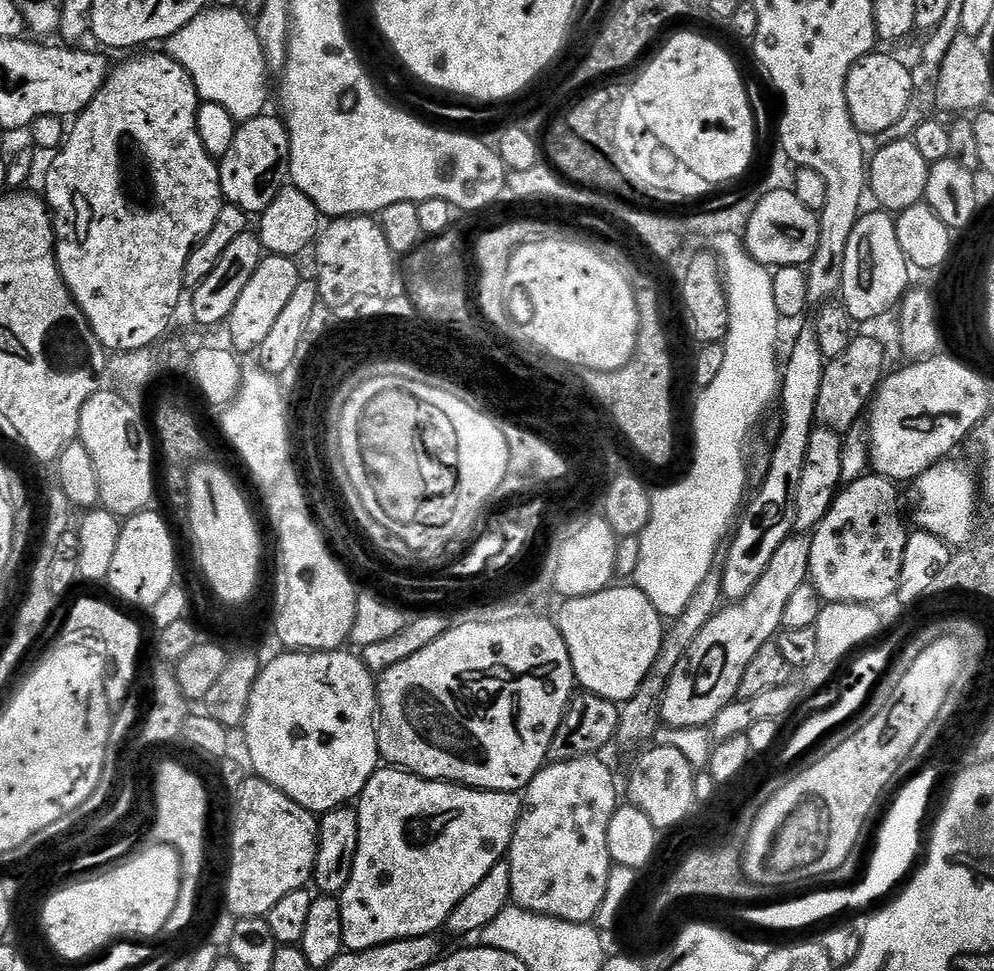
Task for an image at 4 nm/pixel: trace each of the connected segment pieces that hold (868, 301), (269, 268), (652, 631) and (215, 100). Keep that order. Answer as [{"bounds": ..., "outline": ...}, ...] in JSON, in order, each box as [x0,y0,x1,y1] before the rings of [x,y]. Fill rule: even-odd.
[{"bounds":[840,210,910,321],"outline":[[[883,210],[875,211],[865,211],[861,215],[846,242],[840,292],[843,306],[853,321],[876,320],[879,316],[886,315],[892,307],[893,311],[903,301],[910,288],[910,265],[902,254],[902,246],[898,246],[895,219]]]},{"bounds":[226,255,302,353],"outline":[[[265,255],[258,270],[254,270],[254,278],[246,282],[237,304],[234,305],[234,310],[230,310],[226,321],[228,336],[232,339],[231,347],[237,353],[255,353],[262,346],[262,342],[266,342],[266,337],[270,335],[275,320],[282,315],[286,302],[290,302],[290,297],[301,282],[302,273],[296,263],[297,261],[291,256]]]},{"bounds":[554,586,666,702],"outline":[[[635,586],[629,588],[603,588],[598,594],[579,596],[573,600],[565,599],[560,608],[560,617],[555,617],[554,623],[560,629],[562,638],[570,650],[570,662],[574,666],[577,685],[585,692],[593,692],[607,700],[625,702],[634,698],[642,680],[649,674],[654,660],[658,657],[666,631],[665,621],[654,610],[650,598],[642,594]]]},{"bounds":[166,7,270,122],"outline":[[[239,7],[209,8],[209,12],[193,15],[191,20],[181,23],[173,31],[166,41],[167,55],[173,56],[188,71],[201,101],[222,106],[222,110],[228,111],[237,122],[261,115],[268,104],[268,84],[264,75],[268,76],[270,71],[253,21]]]}]

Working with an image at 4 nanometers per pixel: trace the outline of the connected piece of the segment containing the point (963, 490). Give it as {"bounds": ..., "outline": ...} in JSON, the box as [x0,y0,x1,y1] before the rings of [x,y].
{"bounds":[914,458,978,546],"outline":[[[945,458],[938,464],[933,464],[921,474],[914,482],[916,488],[916,525],[917,529],[936,535],[949,546],[964,546],[972,539],[972,531],[976,528],[976,500],[978,504],[978,484],[960,464],[955,464],[955,459]]]}

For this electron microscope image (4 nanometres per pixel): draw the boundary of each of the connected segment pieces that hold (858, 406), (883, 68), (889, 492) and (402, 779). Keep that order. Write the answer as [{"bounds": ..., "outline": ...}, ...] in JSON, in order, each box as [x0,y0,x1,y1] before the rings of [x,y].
[{"bounds":[817,335,885,434],"outline":[[[857,335],[846,346],[846,350],[838,354],[838,358],[827,361],[824,365],[822,386],[818,389],[817,425],[837,434],[847,434],[857,427],[885,375],[883,346],[872,336]]]},{"bounds":[846,50,913,135],"outline":[[[880,50],[862,57],[852,67],[846,78],[846,102],[850,118],[861,134],[878,135],[902,118],[913,89],[911,74],[912,69],[908,64],[904,65],[892,56],[883,56]]]},{"bounds":[808,474,909,606],"outline":[[[865,474],[850,485],[841,487],[836,493],[836,499],[832,501],[830,510],[822,518],[822,522],[811,533],[810,539],[810,566],[808,567],[808,580],[816,588],[821,601],[829,604],[870,604],[880,606],[883,600],[892,600],[895,597],[899,586],[899,575],[902,572],[902,556],[905,553],[906,542],[909,536],[909,529],[904,529],[904,520],[900,517],[900,496],[896,493],[897,485],[893,481],[887,480],[884,476],[875,474]]]},{"bounds":[338,766,521,952],"outline":[[[391,766],[381,767],[366,782],[364,791],[358,797],[358,850],[354,854],[354,866],[350,870],[350,882],[346,882],[344,891],[338,899],[342,910],[342,938],[344,947],[349,952],[365,952],[395,940],[409,940],[415,936],[431,936],[439,933],[447,925],[450,914],[494,866],[501,863],[508,855],[508,847],[514,838],[516,823],[520,817],[521,797],[514,792],[482,792],[479,788],[466,788],[463,784],[450,784],[447,780],[423,780],[413,772],[406,772],[403,768]]]}]

